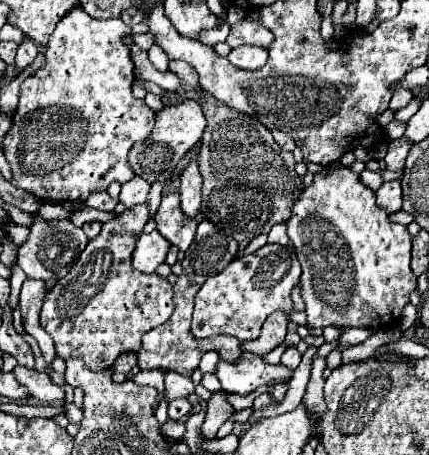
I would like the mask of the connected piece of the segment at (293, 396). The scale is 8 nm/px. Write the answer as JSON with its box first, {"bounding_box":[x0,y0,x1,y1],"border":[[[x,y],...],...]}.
{"bounding_box":[246,346,318,426],"border":[[[309,346],[307,351],[302,356],[302,361],[297,369],[293,372],[291,380],[288,382],[289,388],[287,396],[279,405],[264,406],[254,410],[246,426],[256,423],[258,420],[268,417],[274,417],[284,414],[295,409],[305,394],[305,390],[310,379],[311,365],[316,356],[318,347]]]}

